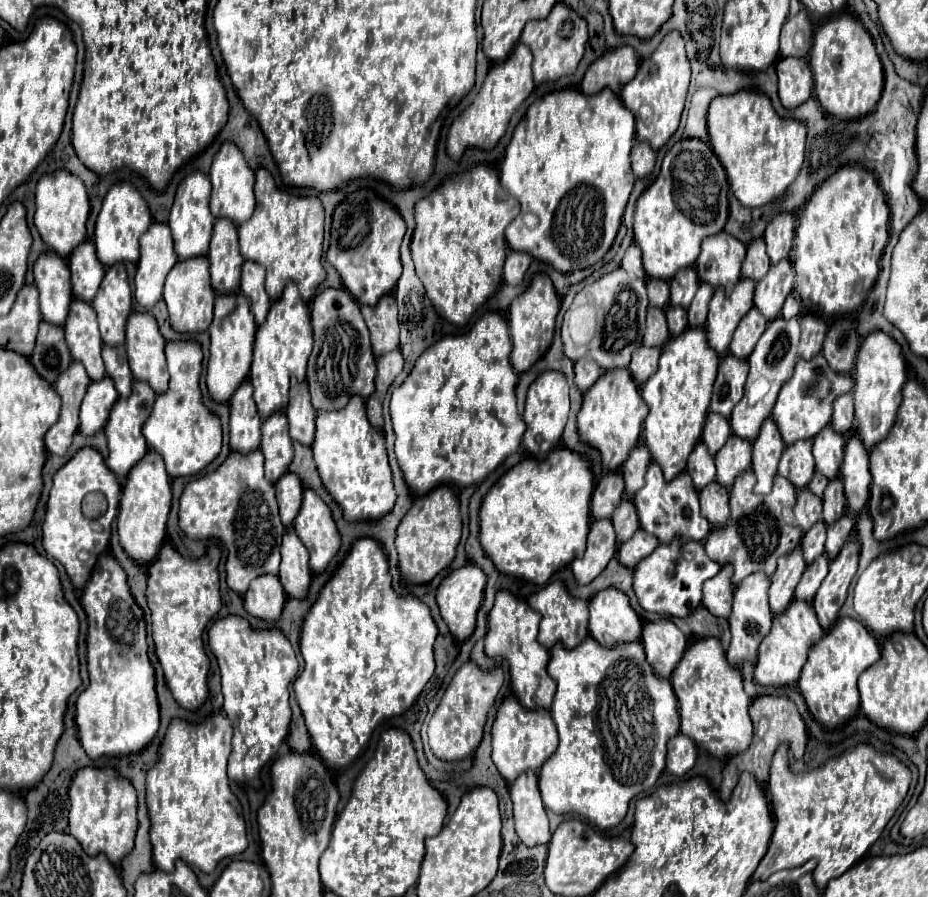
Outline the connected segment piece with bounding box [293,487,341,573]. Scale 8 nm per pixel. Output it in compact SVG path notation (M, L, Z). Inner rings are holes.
M305 487L303 491L301 511L293 527L311 555L309 567L313 569L313 573L321 573L337 553L341 541L329 507L309 487Z

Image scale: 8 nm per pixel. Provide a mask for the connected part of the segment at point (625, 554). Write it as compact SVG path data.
M637 529L629 541L619 545L619 551L617 551L619 563L623 563L623 567L627 567L627 569L635 569L635 565L643 557L651 555L657 545L659 545L659 541L655 539L655 535L647 535L647 531Z

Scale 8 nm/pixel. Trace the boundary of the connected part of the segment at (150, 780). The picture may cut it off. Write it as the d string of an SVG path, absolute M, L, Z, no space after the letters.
M215 713L199 725L171 719L159 747L157 763L147 771L147 807L157 869L173 871L175 861L183 859L187 865L211 873L221 859L247 849L243 809L227 777L231 737L233 723L225 713Z

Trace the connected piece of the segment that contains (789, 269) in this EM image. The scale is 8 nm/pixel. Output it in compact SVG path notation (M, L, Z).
M789 259L771 265L769 273L757 283L753 301L767 321L781 315L781 307L785 303L785 297L793 291L793 283L795 283L795 271Z

